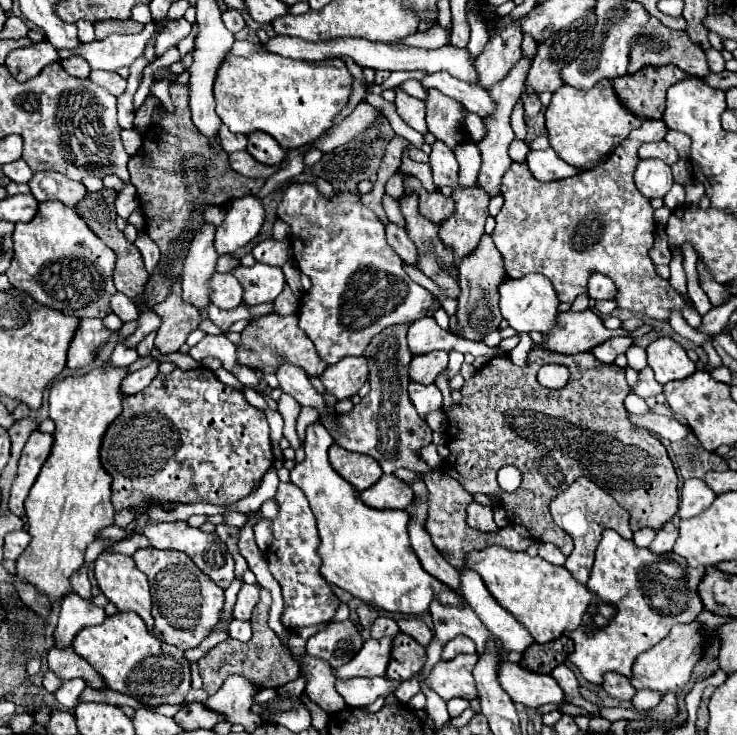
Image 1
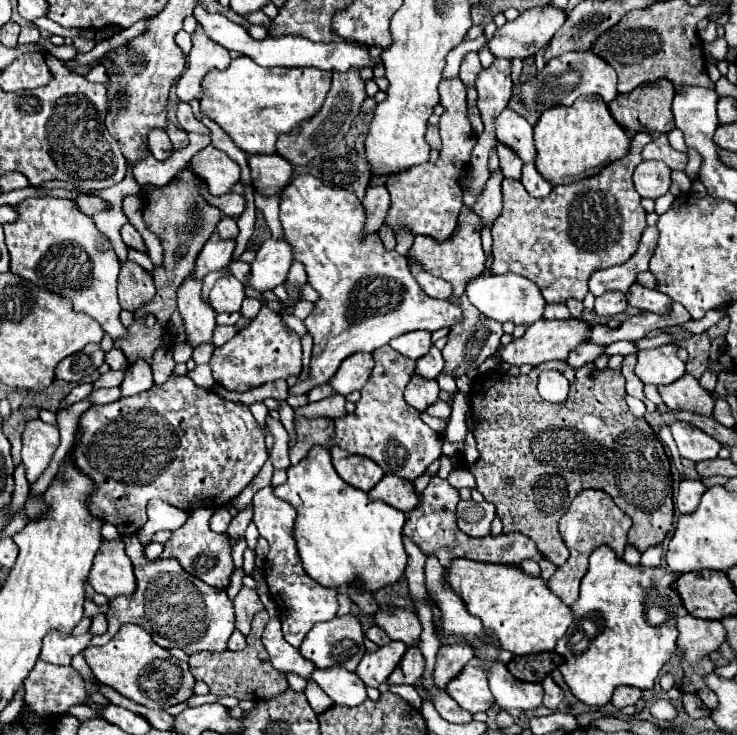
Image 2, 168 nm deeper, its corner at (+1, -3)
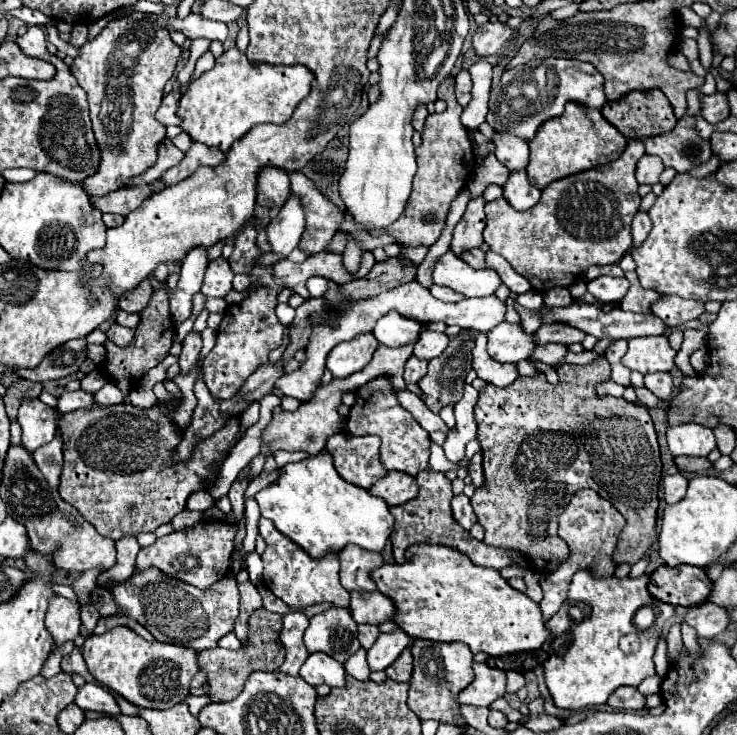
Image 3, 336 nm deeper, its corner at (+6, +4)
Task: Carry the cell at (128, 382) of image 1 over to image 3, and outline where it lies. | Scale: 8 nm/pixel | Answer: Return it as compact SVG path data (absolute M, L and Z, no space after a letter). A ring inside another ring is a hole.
M76 390L76 392L62 392L58 396L58 406L56 410L64 416L64 414L70 414L74 410L82 410L82 408L90 408L94 404L92 400L92 394L84 392L84 390Z

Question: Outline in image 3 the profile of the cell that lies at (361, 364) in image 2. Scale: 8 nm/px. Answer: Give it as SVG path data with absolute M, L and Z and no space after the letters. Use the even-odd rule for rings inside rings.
M360 334L350 342L334 346L334 350L330 350L326 358L326 368L334 374L334 378L346 378L362 370L372 360L376 348L378 340L374 338L374 334Z

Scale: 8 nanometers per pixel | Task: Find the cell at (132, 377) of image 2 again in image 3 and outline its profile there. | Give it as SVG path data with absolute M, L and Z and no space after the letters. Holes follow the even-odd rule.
M106 382L102 386L102 390L98 390L94 394L94 404L98 404L98 406L114 406L120 402L124 402L124 396L112 382Z

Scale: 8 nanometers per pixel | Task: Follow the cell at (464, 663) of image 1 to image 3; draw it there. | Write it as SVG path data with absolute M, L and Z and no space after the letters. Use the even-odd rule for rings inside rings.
M476 662L474 674L476 678L472 680L472 684L466 686L462 694L458 694L460 704L490 708L490 704L496 698L502 698L506 694L506 672L498 668L490 668L486 662L480 662L480 664Z

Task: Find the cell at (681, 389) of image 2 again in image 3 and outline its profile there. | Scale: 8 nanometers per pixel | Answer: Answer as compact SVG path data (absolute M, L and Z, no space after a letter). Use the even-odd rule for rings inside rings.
M656 372L644 376L644 386L658 398L672 396L672 376L668 372Z

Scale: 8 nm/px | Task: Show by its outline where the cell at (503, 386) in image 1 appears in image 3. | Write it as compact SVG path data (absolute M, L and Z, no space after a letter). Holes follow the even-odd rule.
M604 356L590 364L564 364L558 370L560 382L554 386L544 374L532 378L520 376L506 388L486 384L474 406L478 422L478 440L484 454L484 486L474 492L472 506L478 524L486 530L484 542L496 548L512 548L530 560L530 568L538 574L554 572L570 554L566 542L558 536L558 516L580 488L592 488L612 502L626 518L614 550L616 564L636 564L656 540L656 510L660 484L660 448L646 406L634 406L624 398L598 398L596 386L610 378L610 364Z

